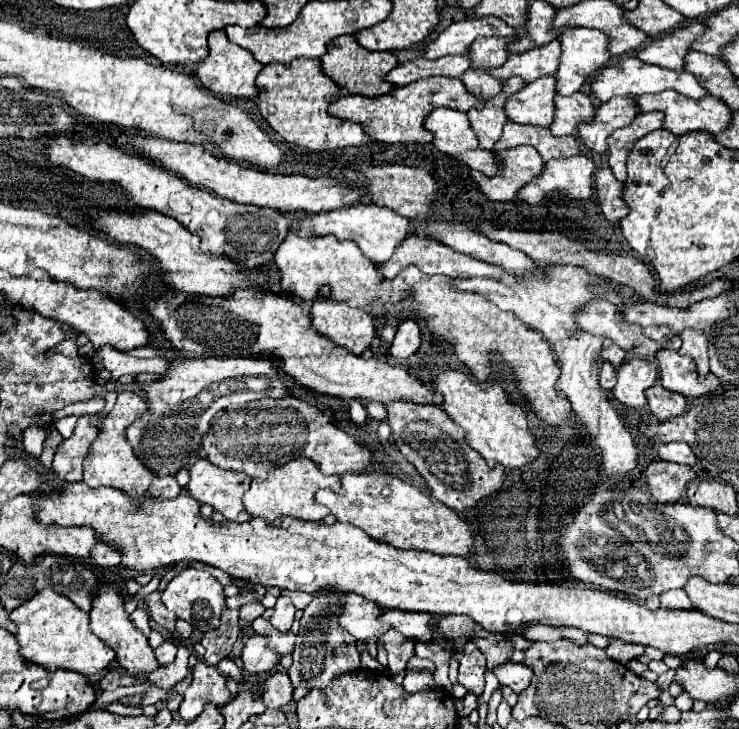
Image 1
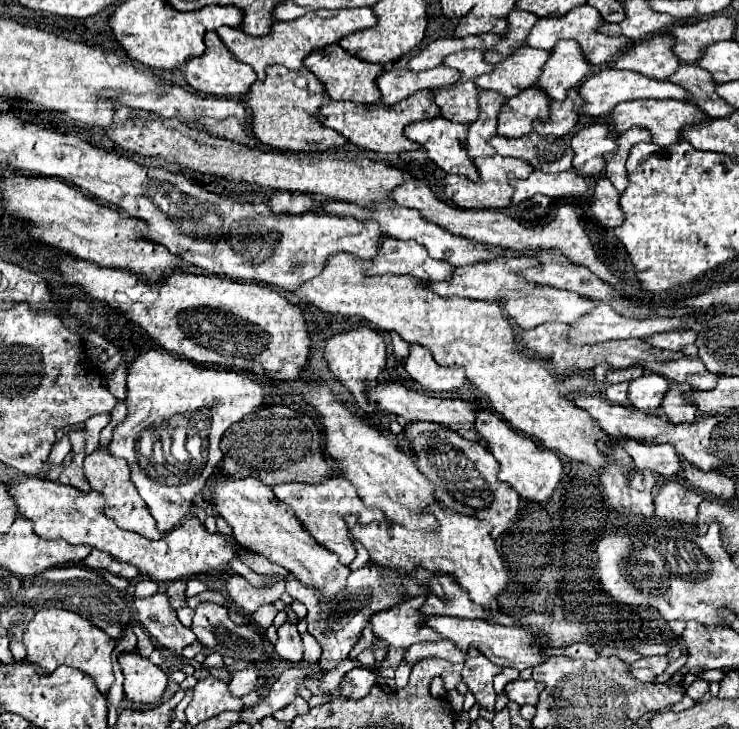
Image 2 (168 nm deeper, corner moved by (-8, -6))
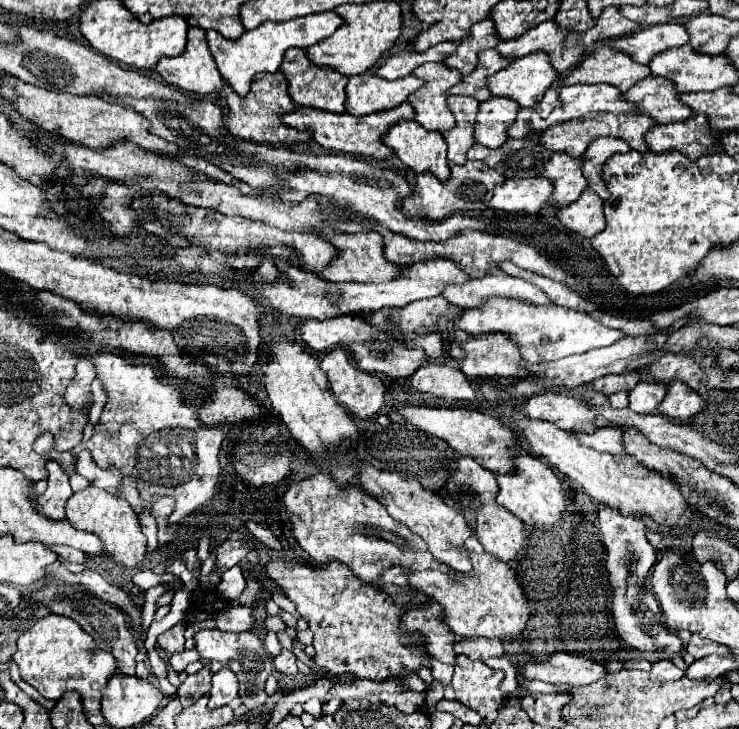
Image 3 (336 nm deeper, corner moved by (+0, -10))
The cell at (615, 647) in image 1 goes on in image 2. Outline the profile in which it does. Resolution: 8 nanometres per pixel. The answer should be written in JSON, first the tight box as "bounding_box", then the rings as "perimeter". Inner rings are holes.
{"bounding_box":[633,656,667,674],"perimeter":[[[645,656],[633,662],[633,668],[649,668],[655,674],[663,674],[667,668],[667,656]]]}

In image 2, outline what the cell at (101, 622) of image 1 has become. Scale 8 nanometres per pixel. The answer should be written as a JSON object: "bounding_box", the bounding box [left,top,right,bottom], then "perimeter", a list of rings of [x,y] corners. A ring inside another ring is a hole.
{"bounding_box":[117,652,167,706],"perimeter":[[[121,652],[117,660],[125,676],[123,688],[127,700],[131,700],[131,706],[155,706],[167,686],[167,674],[139,652]]]}

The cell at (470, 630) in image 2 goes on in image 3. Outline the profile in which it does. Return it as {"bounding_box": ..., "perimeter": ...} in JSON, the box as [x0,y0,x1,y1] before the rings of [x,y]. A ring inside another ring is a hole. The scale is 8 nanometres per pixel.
{"bounding_box":[521,652,609,690],"perimeter":[[[555,652],[547,658],[547,662],[529,662],[521,668],[523,678],[527,680],[543,680],[551,684],[567,684],[569,690],[589,686],[609,674],[603,664],[591,662],[579,654]]]}

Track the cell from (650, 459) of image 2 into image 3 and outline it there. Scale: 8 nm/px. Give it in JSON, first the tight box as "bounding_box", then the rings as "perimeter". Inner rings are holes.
{"bounding_box":[575,426,627,458],"perimeter":[[[605,426],[605,428],[597,428],[593,434],[587,434],[587,432],[575,432],[575,438],[579,438],[579,442],[583,446],[589,446],[589,448],[595,448],[599,452],[609,452],[613,454],[615,458],[623,458],[627,456],[625,454],[625,448],[623,448],[623,442],[621,442],[621,430],[617,430],[615,426]]]}

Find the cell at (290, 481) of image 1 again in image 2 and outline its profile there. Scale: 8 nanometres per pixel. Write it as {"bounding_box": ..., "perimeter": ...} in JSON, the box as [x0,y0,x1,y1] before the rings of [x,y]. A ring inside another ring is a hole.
{"bounding_box":[273,476,385,566],"perimeter":[[[331,476],[329,480],[325,480],[325,482],[317,484],[317,486],[299,484],[299,482],[281,484],[281,486],[273,486],[273,492],[275,492],[277,500],[291,506],[291,510],[295,512],[295,516],[299,518],[299,522],[307,530],[307,534],[311,534],[323,548],[337,554],[339,560],[345,566],[349,566],[353,562],[355,548],[353,548],[353,544],[349,540],[349,528],[347,528],[343,516],[359,514],[361,522],[385,520],[385,516],[377,508],[367,508],[363,504],[363,500],[355,494],[355,486],[351,486],[351,482],[347,482],[347,478],[343,478],[343,476]]]}

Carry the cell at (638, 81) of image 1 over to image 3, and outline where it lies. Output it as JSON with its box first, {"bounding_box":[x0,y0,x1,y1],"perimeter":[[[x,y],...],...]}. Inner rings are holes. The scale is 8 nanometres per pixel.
{"bounding_box":[529,84,635,132],"perimeter":[[[609,84],[565,86],[565,88],[561,88],[559,100],[561,100],[561,106],[555,108],[547,118],[541,118],[537,112],[533,112],[533,116],[529,120],[529,128],[535,132],[543,132],[547,126],[585,118],[591,112],[627,114],[635,108],[631,102],[623,100],[621,90],[615,90]]]}

